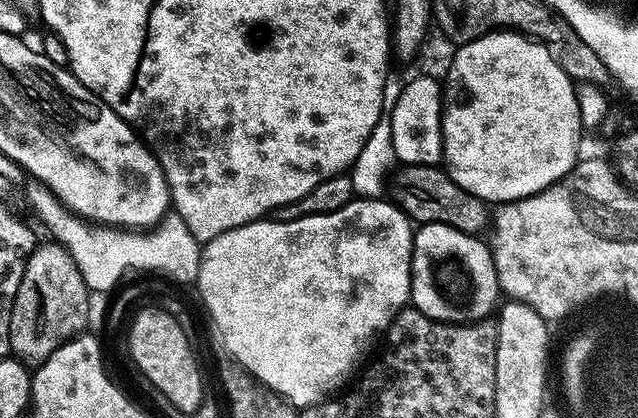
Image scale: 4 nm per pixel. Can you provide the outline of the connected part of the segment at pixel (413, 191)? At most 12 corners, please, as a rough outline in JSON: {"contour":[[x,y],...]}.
{"contour":[[405,165],[399,207],[421,224],[481,235],[487,201],[437,165]]}

